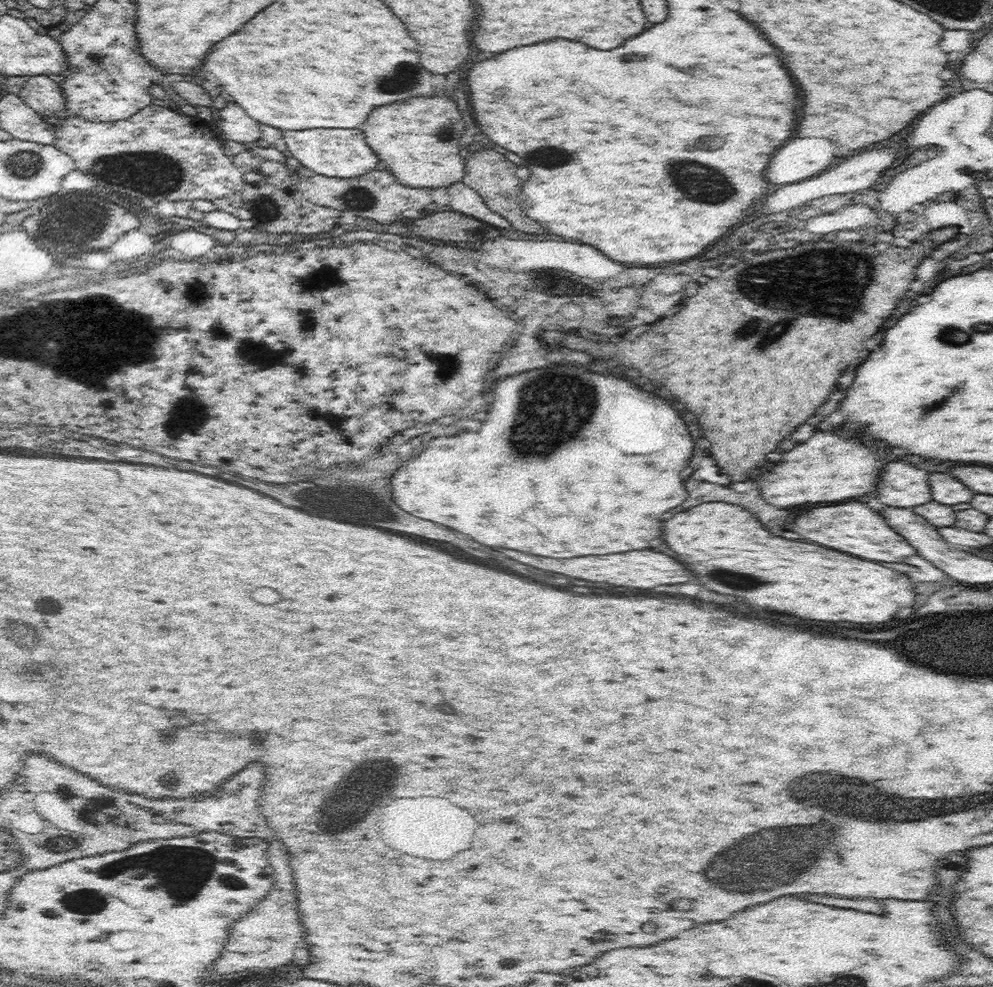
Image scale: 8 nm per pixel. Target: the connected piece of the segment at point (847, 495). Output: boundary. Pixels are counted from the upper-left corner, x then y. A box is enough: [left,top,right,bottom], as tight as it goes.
[760,432,882,508]

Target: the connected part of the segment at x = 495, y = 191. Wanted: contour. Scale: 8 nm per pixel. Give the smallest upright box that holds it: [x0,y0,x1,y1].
[464,148,546,234]

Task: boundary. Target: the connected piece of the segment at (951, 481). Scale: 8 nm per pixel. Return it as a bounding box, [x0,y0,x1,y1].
[930,474,974,506]

